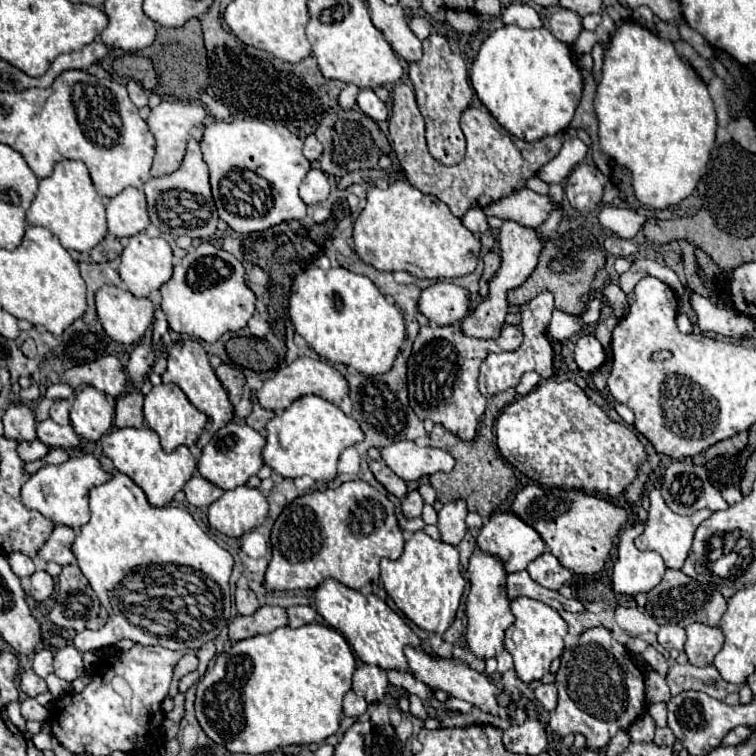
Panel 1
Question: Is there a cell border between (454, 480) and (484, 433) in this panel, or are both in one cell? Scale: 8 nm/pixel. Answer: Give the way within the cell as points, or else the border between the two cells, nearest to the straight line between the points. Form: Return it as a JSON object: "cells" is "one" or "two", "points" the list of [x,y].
{"cells":"one","points":[[469,458]]}

